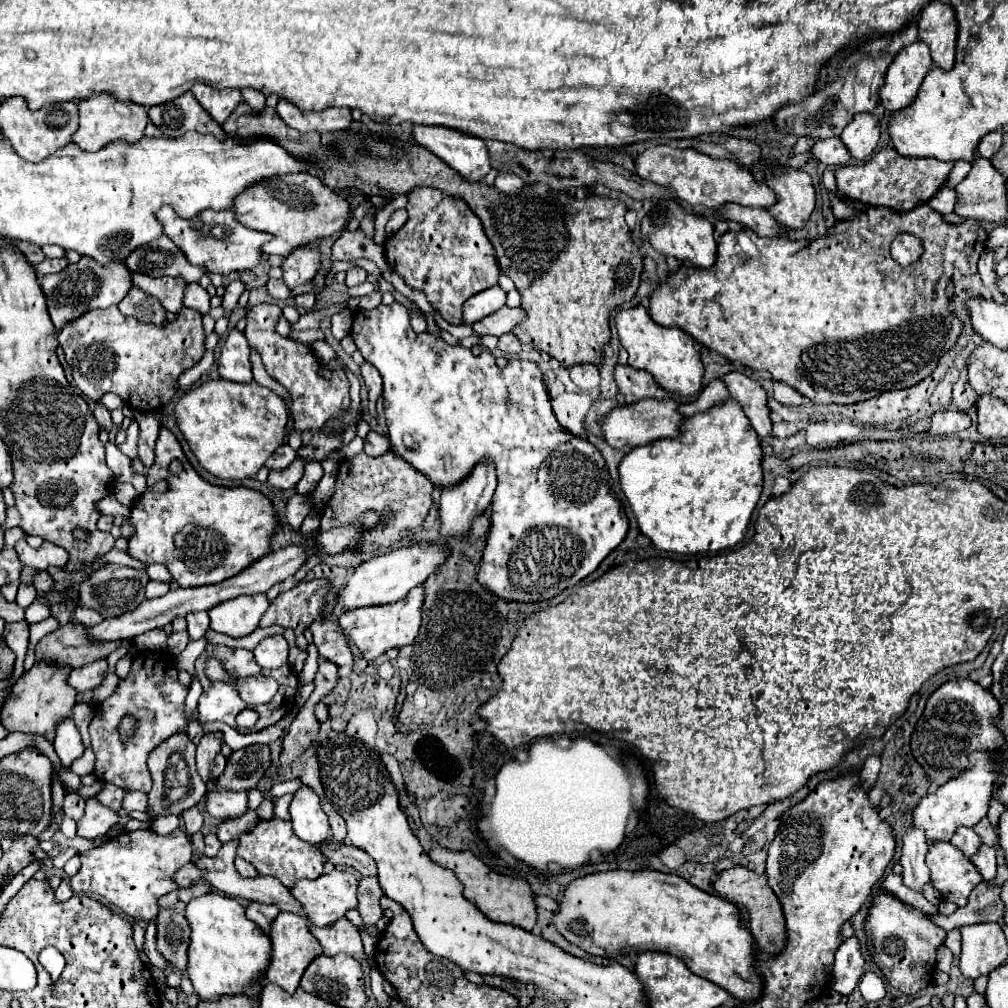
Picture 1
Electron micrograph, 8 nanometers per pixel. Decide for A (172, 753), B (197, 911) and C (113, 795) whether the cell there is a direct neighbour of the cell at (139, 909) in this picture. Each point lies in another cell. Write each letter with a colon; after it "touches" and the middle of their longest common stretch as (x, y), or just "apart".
A: touches (137, 829)
B: apart
C: apart

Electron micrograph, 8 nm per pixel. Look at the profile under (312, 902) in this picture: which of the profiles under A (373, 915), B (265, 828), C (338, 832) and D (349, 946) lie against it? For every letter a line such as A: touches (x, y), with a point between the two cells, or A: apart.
A: touches (356, 894)
B: touches (306, 878)
C: apart
D: touches (326, 924)

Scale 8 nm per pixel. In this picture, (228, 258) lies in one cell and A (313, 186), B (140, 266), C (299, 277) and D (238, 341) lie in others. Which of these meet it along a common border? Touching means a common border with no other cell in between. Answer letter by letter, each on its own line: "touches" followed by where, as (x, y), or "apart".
A: touches (253, 229)
B: touches (184, 254)
C: apart
D: apart

